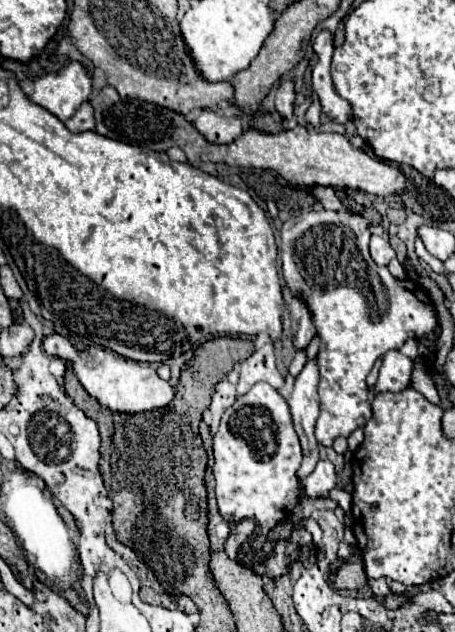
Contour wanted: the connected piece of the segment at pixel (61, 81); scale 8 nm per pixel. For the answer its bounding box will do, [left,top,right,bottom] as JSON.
[30,60,94,122]

